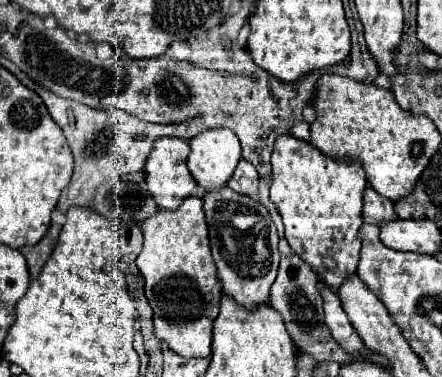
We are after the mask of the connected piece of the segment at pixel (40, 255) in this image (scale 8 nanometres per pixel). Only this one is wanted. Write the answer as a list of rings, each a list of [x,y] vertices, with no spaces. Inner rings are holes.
[[[51,223],[47,235],[45,235],[39,243],[29,245],[29,247],[21,247],[21,249],[19,249],[19,251],[25,255],[25,259],[27,259],[27,265],[29,265],[29,273],[31,273],[31,277],[37,277],[39,271],[41,271],[41,267],[43,267],[45,261],[49,259],[53,247],[55,247],[55,243],[57,243],[59,231],[61,231],[61,225]]]

